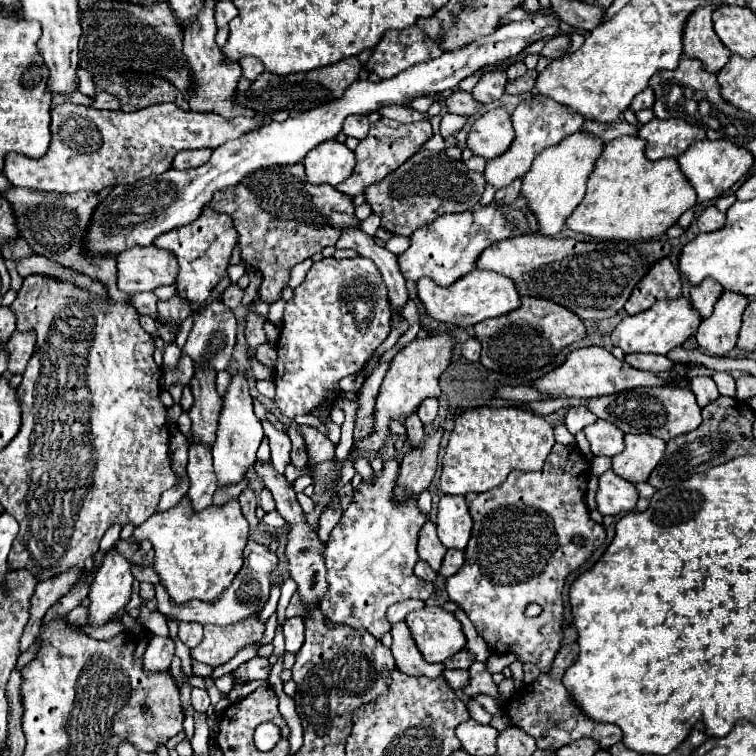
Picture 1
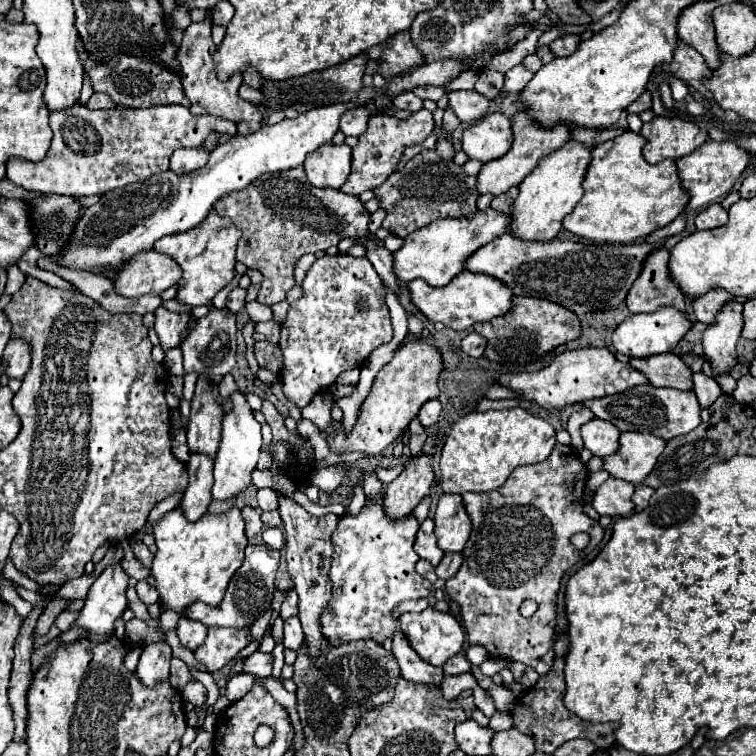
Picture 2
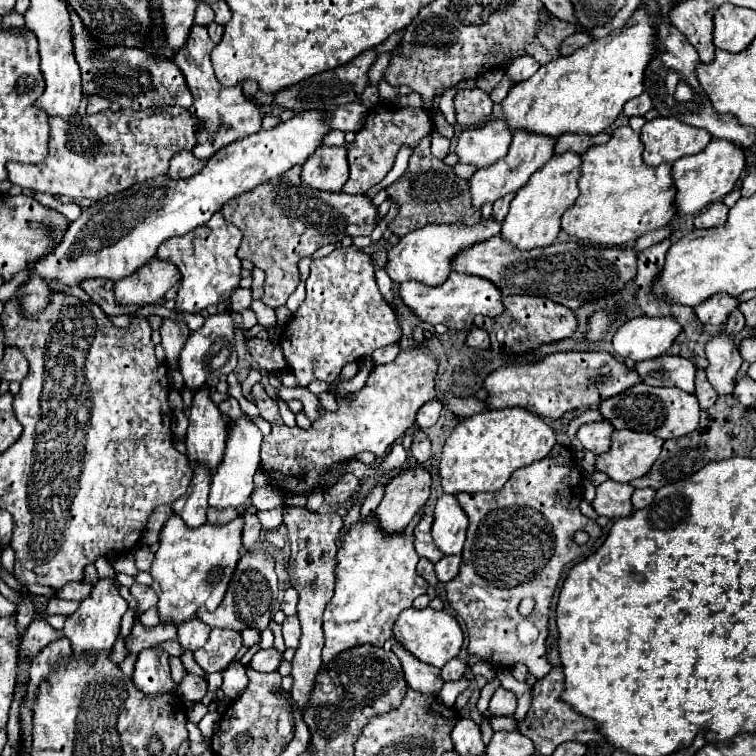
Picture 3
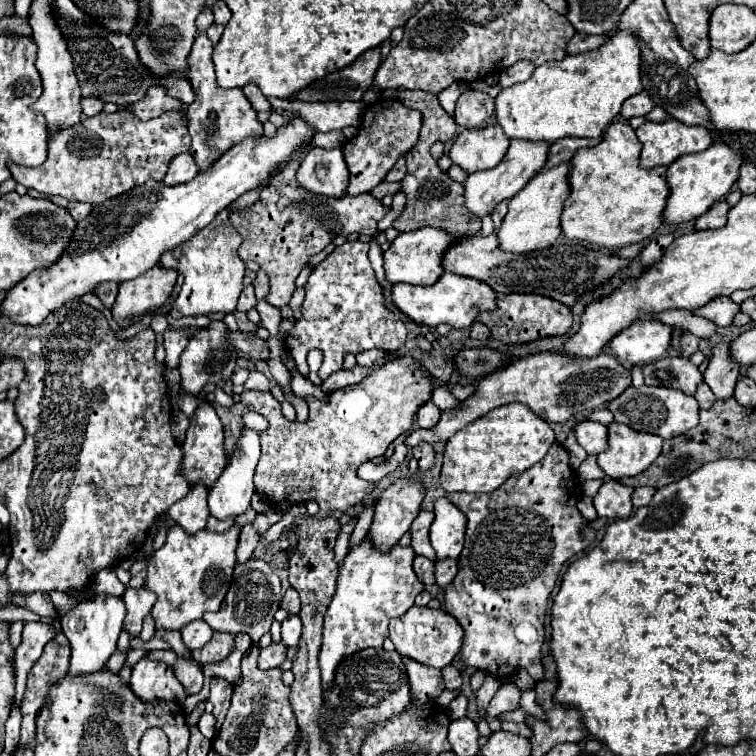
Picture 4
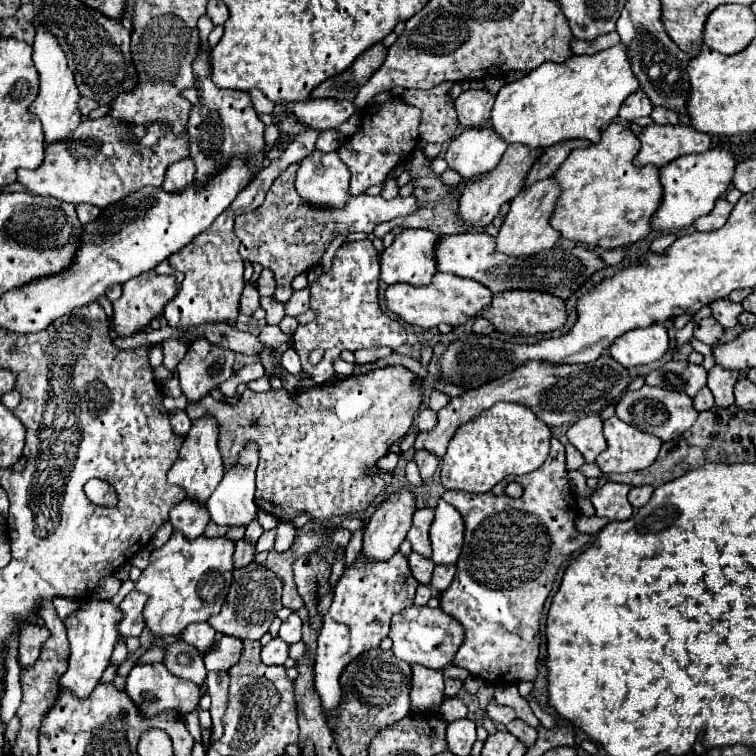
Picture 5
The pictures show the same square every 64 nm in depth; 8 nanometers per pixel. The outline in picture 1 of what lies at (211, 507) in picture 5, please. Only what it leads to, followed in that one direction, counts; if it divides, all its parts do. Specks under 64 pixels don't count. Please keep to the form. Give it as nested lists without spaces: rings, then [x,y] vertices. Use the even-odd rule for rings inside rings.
[[[242,374],[232,378],[232,382],[224,394],[224,406],[222,406],[216,436],[218,438],[212,446],[212,454],[214,454],[214,472],[218,478],[218,488],[226,488],[226,486],[244,482],[248,468],[252,468],[256,462],[256,450],[264,438],[264,430],[262,430],[262,424],[252,410],[250,386],[242,378]]]

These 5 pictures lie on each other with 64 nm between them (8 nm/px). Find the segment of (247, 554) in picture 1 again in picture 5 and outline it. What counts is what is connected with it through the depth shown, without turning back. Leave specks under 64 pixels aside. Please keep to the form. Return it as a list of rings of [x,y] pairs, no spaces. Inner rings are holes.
[[[252,562],[246,568],[234,570],[234,580],[232,580],[226,604],[224,604],[222,612],[212,616],[208,622],[220,634],[226,634],[226,636],[232,636],[238,640],[260,640],[268,632],[268,628],[280,608],[282,608],[280,578],[274,572],[268,572],[268,568],[264,568],[264,564]]]

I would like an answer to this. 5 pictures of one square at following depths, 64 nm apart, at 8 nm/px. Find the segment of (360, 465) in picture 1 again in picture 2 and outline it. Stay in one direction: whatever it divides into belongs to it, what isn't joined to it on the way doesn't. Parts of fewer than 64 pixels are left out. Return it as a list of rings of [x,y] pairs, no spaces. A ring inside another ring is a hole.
[[[366,474],[364,476],[364,494],[366,494],[366,500],[378,498],[378,496],[382,496],[382,492],[384,492],[384,484],[376,476]]]

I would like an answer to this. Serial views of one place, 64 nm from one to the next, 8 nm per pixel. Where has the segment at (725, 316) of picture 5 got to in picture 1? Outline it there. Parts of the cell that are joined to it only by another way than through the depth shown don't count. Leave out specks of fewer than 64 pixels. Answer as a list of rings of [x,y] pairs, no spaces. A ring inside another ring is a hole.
[[[706,280],[704,284],[700,284],[700,288],[690,290],[692,306],[698,310],[702,320],[712,316],[714,304],[720,300],[722,292],[724,292],[724,288],[720,288],[720,284],[716,284],[716,280]]]

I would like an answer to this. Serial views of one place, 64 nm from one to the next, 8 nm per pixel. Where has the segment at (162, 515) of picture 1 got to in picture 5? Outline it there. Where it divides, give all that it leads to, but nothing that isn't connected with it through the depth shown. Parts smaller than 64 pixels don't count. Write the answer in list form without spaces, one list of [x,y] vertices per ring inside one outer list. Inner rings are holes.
[[[174,532],[162,548],[150,554],[150,564],[136,582],[136,590],[148,596],[142,612],[146,628],[156,638],[182,636],[190,622],[206,622],[212,614],[218,614],[232,582],[232,554],[232,540],[206,536],[186,540],[180,532]]]

